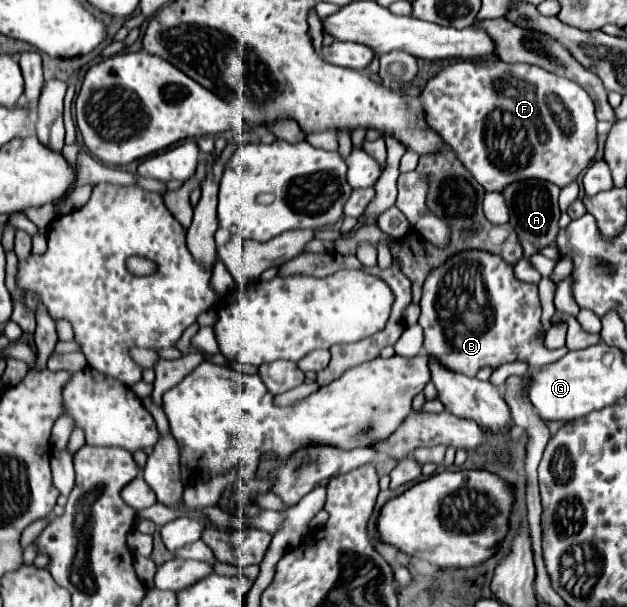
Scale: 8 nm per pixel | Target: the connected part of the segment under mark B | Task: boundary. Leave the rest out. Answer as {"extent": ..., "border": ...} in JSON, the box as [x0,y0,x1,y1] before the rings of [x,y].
{"extent":[419,251,567,377],"border":[[[465,251],[437,267],[423,285],[419,325],[425,331],[425,353],[443,367],[475,377],[485,365],[503,365],[523,359],[531,367],[545,367],[567,353],[567,347],[551,351],[537,337],[541,327],[539,291],[533,283],[517,281],[513,267],[499,255]]]}

